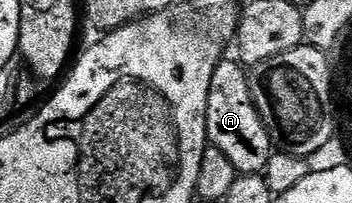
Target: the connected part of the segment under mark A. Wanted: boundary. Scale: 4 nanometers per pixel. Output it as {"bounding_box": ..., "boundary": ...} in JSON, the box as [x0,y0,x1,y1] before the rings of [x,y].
{"bounding_box":[206,58,272,174],"boundary":[[[226,58],[214,67],[212,86],[208,90],[206,138],[225,154],[238,174],[258,174],[263,171],[272,151],[270,135],[254,105],[251,77],[237,59]]]}

